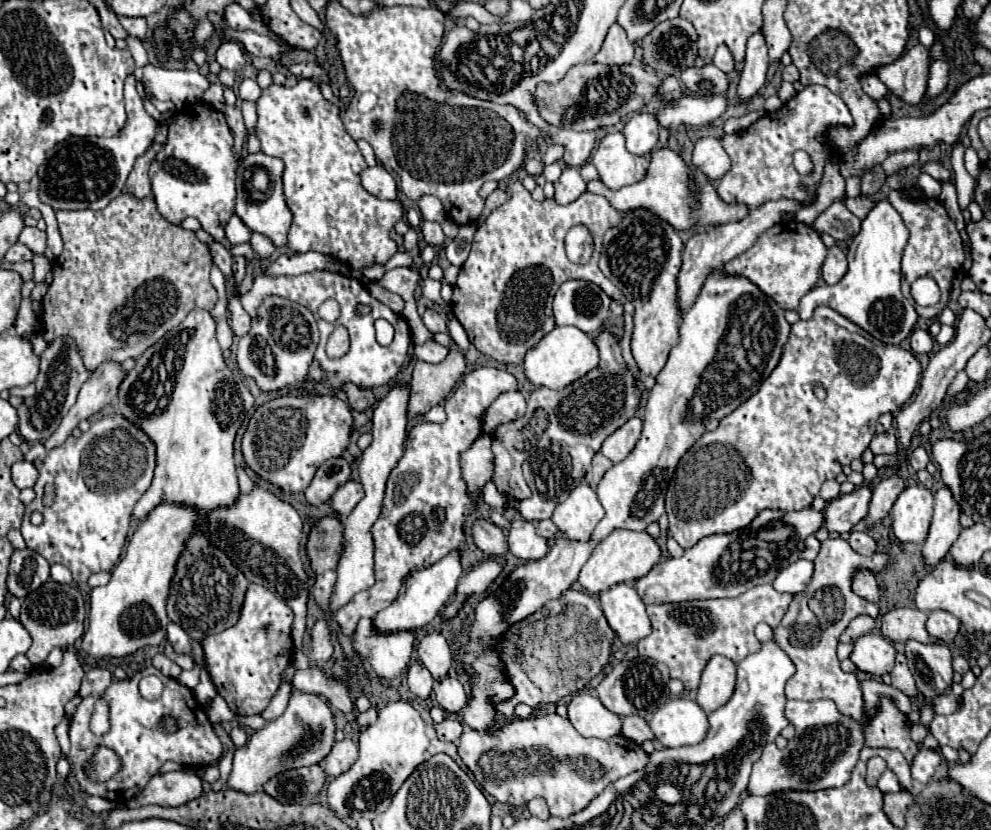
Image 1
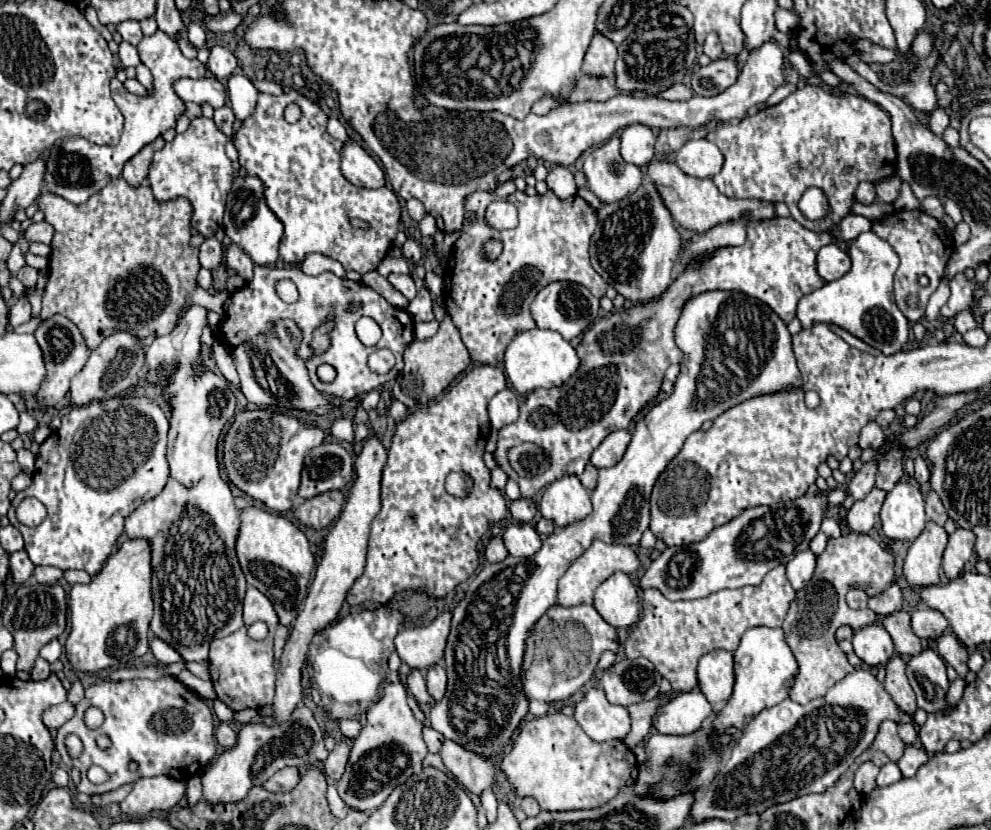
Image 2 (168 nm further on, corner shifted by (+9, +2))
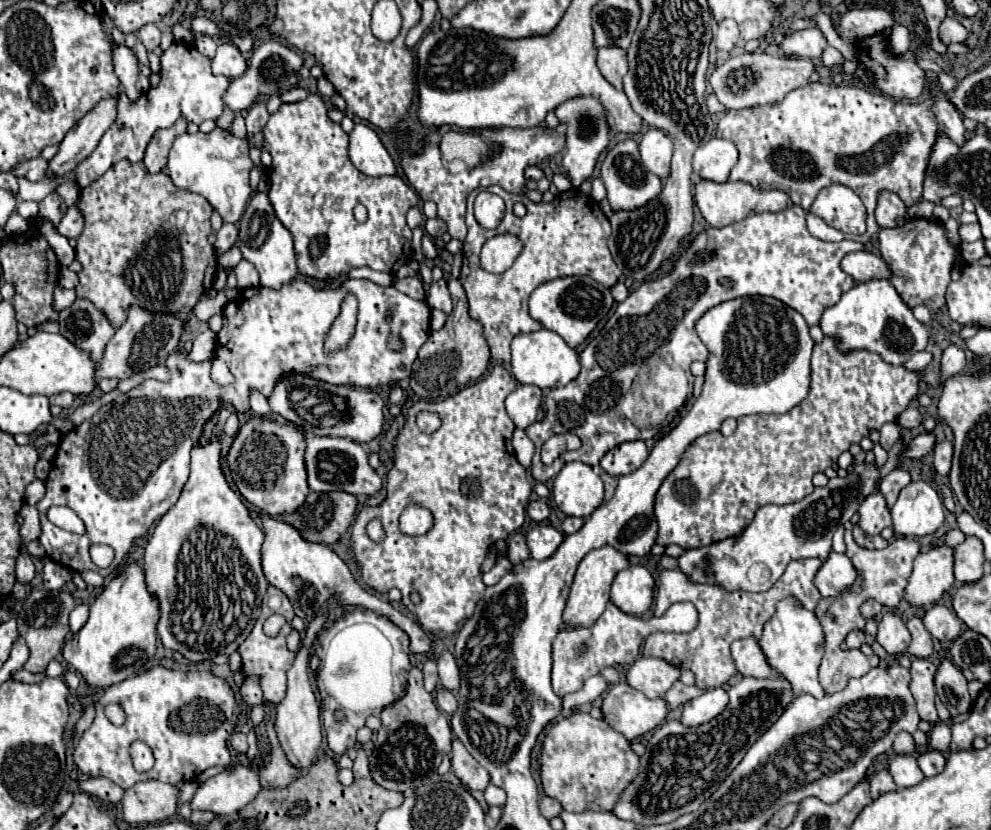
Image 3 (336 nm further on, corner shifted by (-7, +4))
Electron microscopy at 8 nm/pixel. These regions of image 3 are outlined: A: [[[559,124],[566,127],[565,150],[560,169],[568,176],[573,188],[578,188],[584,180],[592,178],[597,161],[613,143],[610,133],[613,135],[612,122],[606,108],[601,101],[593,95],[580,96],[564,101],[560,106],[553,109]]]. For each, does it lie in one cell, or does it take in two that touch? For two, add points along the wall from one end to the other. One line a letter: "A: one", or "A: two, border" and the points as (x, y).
A: one

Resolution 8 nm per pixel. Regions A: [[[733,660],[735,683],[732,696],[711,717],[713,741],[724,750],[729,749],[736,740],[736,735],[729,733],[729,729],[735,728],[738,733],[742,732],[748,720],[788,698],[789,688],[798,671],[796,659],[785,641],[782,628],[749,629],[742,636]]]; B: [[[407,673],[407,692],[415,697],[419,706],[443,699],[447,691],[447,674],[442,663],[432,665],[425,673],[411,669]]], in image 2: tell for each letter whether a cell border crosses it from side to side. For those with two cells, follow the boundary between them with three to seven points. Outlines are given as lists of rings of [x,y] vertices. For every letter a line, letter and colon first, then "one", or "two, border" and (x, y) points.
A: one
B: two, border (424, 673), (427, 693), (432, 702)

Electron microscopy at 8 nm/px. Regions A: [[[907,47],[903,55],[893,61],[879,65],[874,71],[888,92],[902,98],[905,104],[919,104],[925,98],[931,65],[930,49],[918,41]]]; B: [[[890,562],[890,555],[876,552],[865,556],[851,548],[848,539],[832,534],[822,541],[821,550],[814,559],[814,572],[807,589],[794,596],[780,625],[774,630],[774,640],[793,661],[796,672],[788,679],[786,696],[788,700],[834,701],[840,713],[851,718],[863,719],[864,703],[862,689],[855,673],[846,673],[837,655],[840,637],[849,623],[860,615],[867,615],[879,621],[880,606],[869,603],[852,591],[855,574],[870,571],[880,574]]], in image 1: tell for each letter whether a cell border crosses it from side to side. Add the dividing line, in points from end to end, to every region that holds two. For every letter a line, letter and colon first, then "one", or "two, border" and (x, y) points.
A: one
B: one

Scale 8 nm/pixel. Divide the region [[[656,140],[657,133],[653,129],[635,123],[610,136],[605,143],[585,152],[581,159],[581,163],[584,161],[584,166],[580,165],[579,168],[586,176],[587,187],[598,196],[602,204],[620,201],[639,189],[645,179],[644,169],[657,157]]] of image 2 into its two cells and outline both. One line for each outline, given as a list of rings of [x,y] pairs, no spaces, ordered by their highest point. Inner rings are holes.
[[[641,123],[628,125],[618,133],[620,138],[620,153],[624,161],[646,169],[647,165],[657,157],[655,143],[657,133]]]
[[[617,133],[610,136],[610,139],[607,139],[605,143],[585,152],[581,159],[581,163],[584,161],[584,166],[580,165],[579,168],[583,170],[586,176],[587,187],[598,196],[602,204],[614,203],[624,199],[624,197],[639,189],[645,179],[644,169],[624,161],[621,157],[620,144],[619,134]]]

